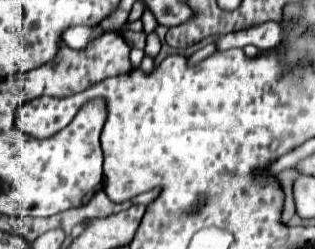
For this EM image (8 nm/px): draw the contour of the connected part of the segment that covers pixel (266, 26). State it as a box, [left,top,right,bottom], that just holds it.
[217,23,281,51]

